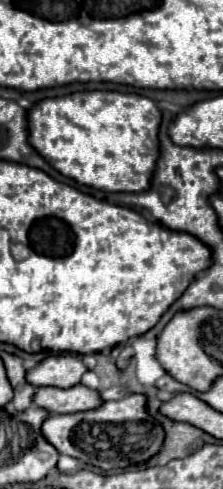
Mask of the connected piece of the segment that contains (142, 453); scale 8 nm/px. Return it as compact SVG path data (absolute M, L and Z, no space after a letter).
M134 393L118 401L106 401L90 411L70 415L52 413L42 423L42 435L58 453L76 457L78 461L100 467L102 471L138 465L144 463L150 455L156 455L164 443L164 431L146 413L144 403L146 397Z

